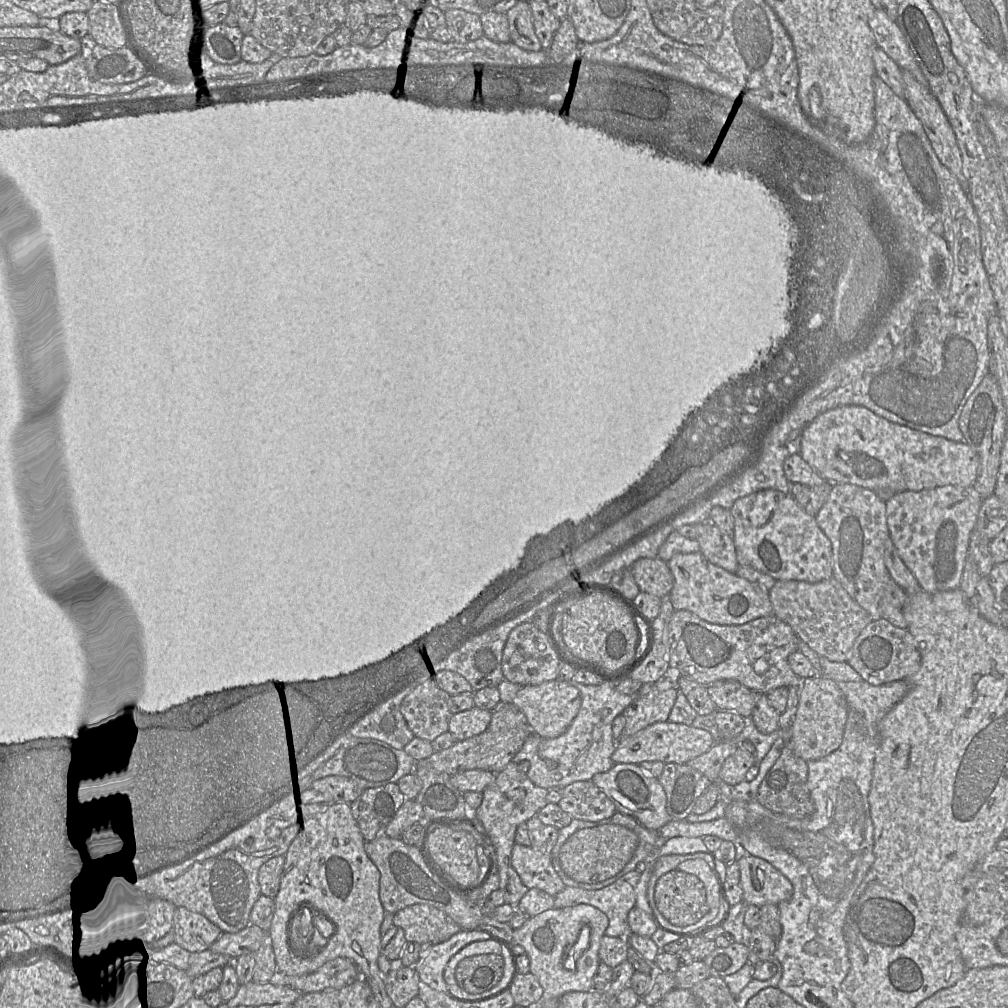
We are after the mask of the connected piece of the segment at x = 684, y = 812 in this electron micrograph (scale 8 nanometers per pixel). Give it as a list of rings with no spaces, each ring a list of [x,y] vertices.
[[[665,763],[658,779],[665,791],[666,809],[671,820],[685,820],[712,783],[688,764],[676,763]]]

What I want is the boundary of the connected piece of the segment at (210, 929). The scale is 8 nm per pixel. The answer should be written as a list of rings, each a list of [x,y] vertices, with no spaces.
[[[183,907],[176,908],[173,942],[190,953],[209,949],[221,934],[221,931],[203,916]]]

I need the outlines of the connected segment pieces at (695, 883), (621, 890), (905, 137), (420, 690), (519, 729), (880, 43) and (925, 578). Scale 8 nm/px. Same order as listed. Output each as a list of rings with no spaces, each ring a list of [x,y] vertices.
[[[678,869],[658,879],[654,895],[657,909],[678,927],[698,922],[708,910],[706,889],[702,881]]]
[[[643,864],[617,879],[612,884],[596,890],[565,887],[554,896],[554,908],[566,908],[578,904],[594,906],[608,917],[605,935],[626,937],[628,914],[636,906],[637,885],[643,873]]]
[[[875,75],[873,78],[873,85],[875,95],[875,125],[873,132],[865,142],[847,148],[846,160],[863,177],[867,177],[867,184],[869,185],[870,189],[875,191],[877,196],[876,200],[885,209],[890,219],[892,220],[898,247],[907,255],[907,274],[905,276],[905,281],[901,291],[896,299],[889,305],[887,310],[880,317],[875,317],[864,328],[864,334],[860,339],[854,340],[839,350],[834,355],[832,360],[821,368],[822,370],[829,369],[829,371],[814,387],[807,391],[796,402],[794,407],[785,416],[785,418],[777,425],[774,425],[773,423],[770,424],[770,426],[759,439],[756,450],[753,456],[747,461],[747,463],[739,471],[732,475],[724,484],[722,484],[713,494],[706,497],[694,506],[686,509],[672,521],[674,530],[685,525],[695,525],[708,522],[710,512],[714,507],[722,507],[730,510],[736,500],[759,491],[776,490],[783,494],[791,494],[792,484],[788,481],[784,473],[785,460],[794,454],[800,454],[803,431],[815,418],[831,409],[840,406],[863,406],[890,422],[907,426],[911,429],[916,429],[930,435],[941,436],[954,442],[964,441],[963,434],[959,428],[959,417],[967,399],[977,388],[985,375],[989,373],[987,328],[990,318],[997,315],[997,303],[990,287],[987,272],[982,260],[979,219],[969,196],[962,189],[957,178],[940,162],[936,156],[921,122],[915,116],[906,100],[904,98],[898,97],[877,75]]]
[[[430,679],[419,684],[403,699],[400,711],[415,737],[431,742],[449,731],[452,716],[448,707],[450,697]]]
[[[499,703],[491,711],[487,729],[473,737],[457,740],[451,747],[434,751],[429,757],[416,761],[414,773],[421,781],[421,789],[414,800],[421,804],[424,819],[435,817],[457,817],[470,813],[464,793],[451,784],[451,777],[466,770],[488,770],[500,772],[520,751],[526,739],[533,733],[524,713],[513,703]]]
[[[875,9],[869,20],[869,26],[875,36],[877,46],[880,47],[901,70],[910,72],[918,82],[928,86],[928,82],[911,54],[904,35],[896,21],[891,20],[884,11]]]
[[[944,485],[898,492],[886,501],[889,535],[898,555],[922,590],[935,593],[960,587],[970,534],[983,500],[973,486]]]

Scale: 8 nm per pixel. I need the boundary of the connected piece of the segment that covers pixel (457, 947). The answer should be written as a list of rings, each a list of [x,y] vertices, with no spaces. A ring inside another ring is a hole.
[[[462,929],[444,942],[424,946],[414,966],[420,981],[439,992],[449,993],[444,981],[444,969],[448,961],[468,944],[493,939],[493,936],[486,931]]]

